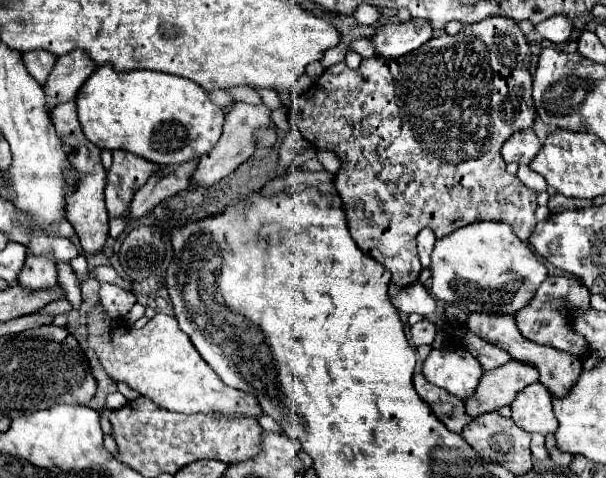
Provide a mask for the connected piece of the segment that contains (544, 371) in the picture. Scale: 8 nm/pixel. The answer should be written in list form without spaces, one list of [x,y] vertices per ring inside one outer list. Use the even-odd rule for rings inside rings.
[[[469,315],[467,327],[469,327],[475,335],[479,335],[479,337],[487,339],[489,343],[493,343],[493,345],[505,349],[515,361],[523,361],[523,363],[535,367],[535,369],[539,371],[539,383],[543,383],[543,385],[551,391],[551,395],[557,397],[557,399],[561,399],[561,397],[565,397],[565,395],[569,393],[569,389],[575,385],[575,381],[579,379],[579,375],[581,375],[581,371],[583,371],[583,369],[581,369],[581,361],[579,361],[575,355],[527,341],[527,339],[519,333],[519,329],[517,329],[517,325],[515,325],[515,317]]]

